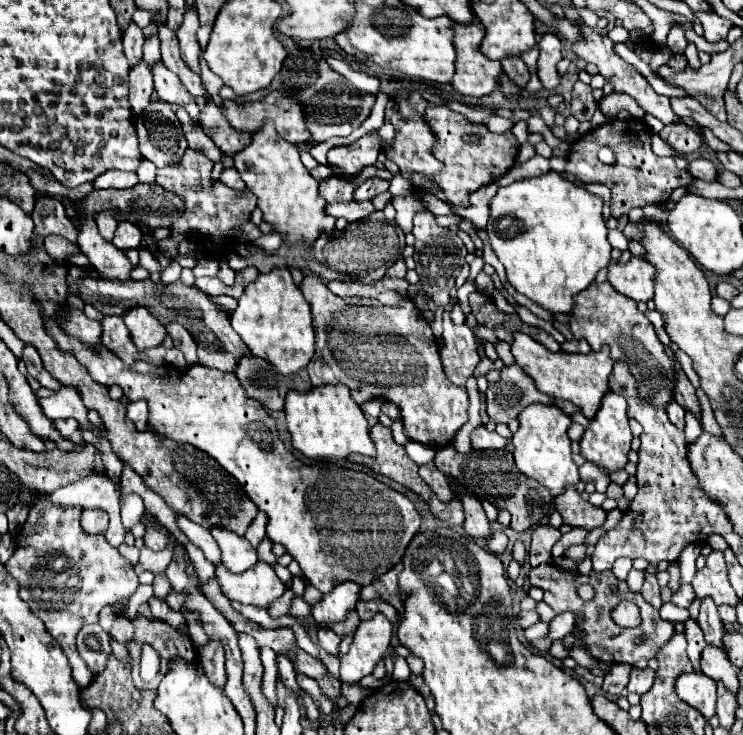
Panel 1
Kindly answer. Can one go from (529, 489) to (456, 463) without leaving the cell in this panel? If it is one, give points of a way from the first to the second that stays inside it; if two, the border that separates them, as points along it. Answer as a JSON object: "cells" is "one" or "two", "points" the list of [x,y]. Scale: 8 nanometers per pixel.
{"cells":"one","points":[[493,476]]}

